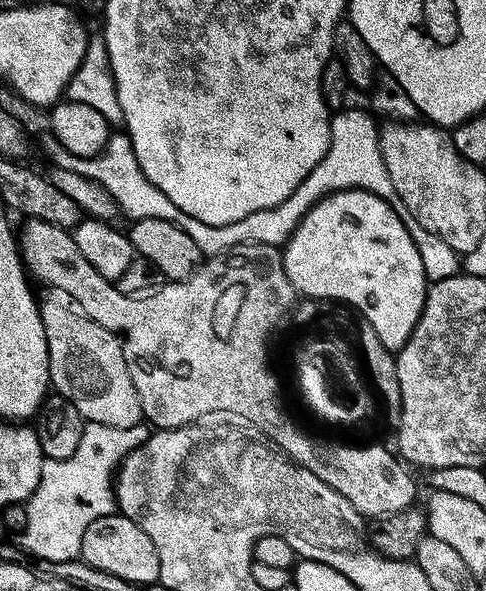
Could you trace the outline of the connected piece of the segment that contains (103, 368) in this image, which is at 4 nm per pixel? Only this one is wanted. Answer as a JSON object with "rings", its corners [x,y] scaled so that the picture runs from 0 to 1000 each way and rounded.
{"rings":[[[103,487],[82,501],[109,662],[140,673],[165,694],[171,712],[187,717],[270,724],[294,716],[288,673],[272,633],[263,633],[263,613],[255,613],[249,574],[152,519],[148,503],[121,487]]]}

